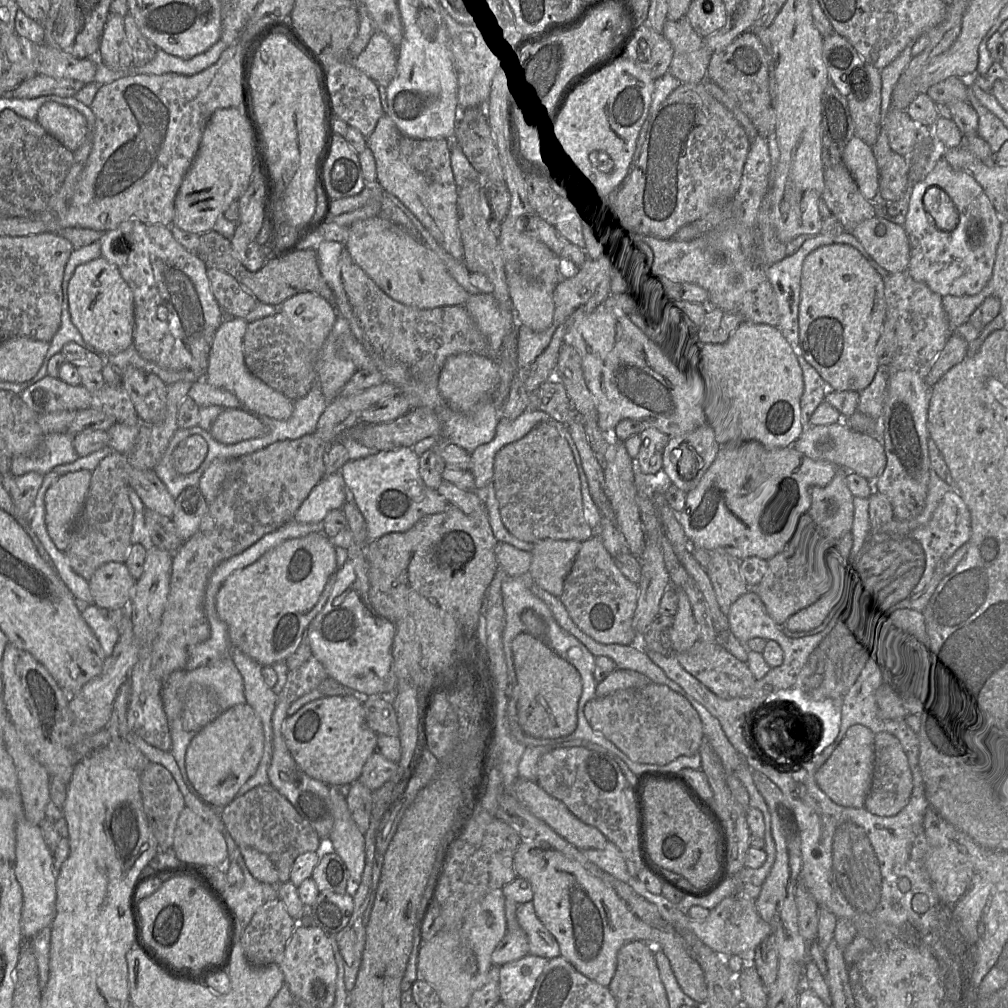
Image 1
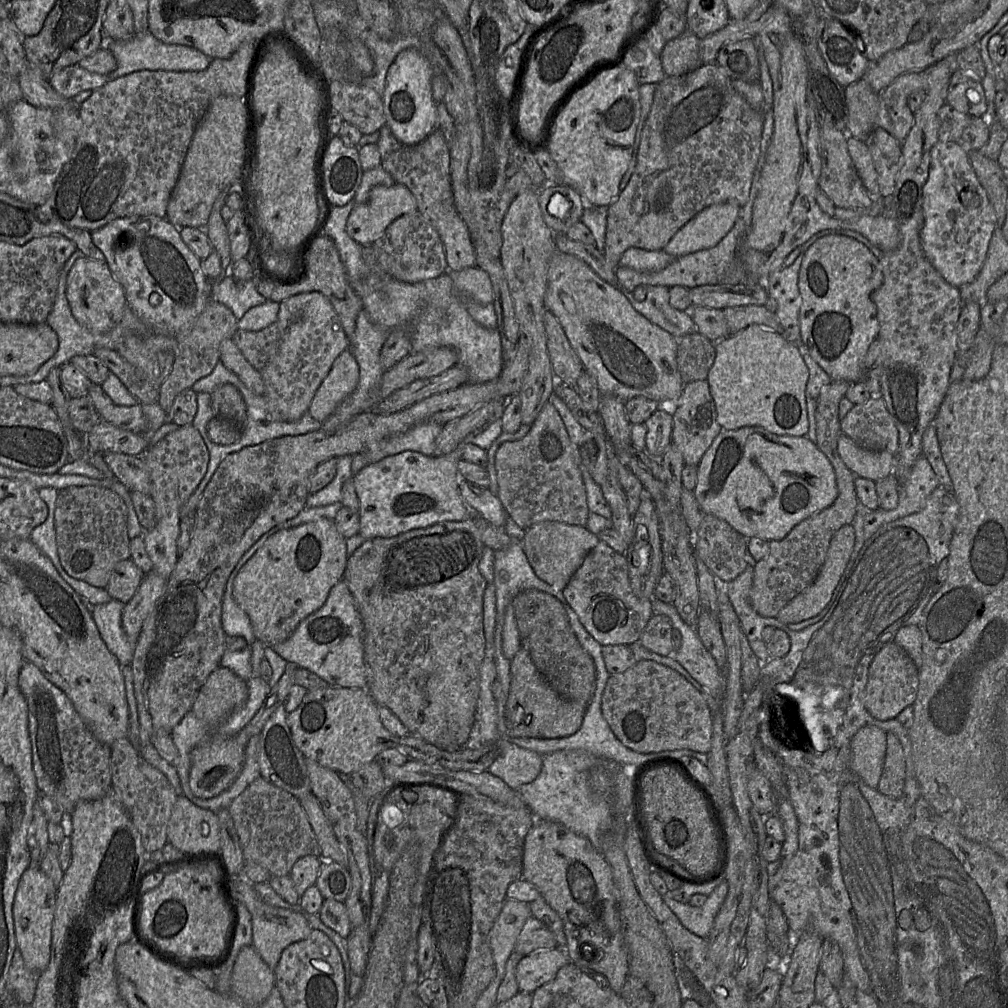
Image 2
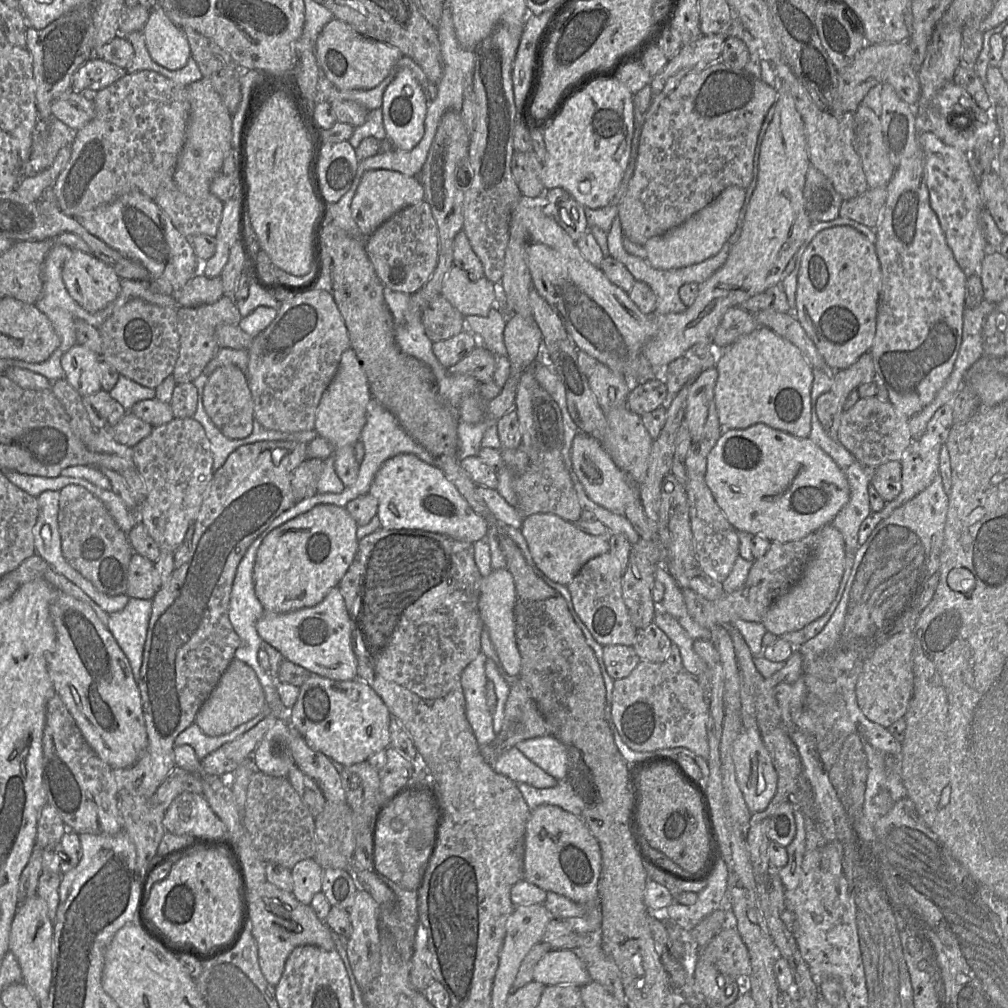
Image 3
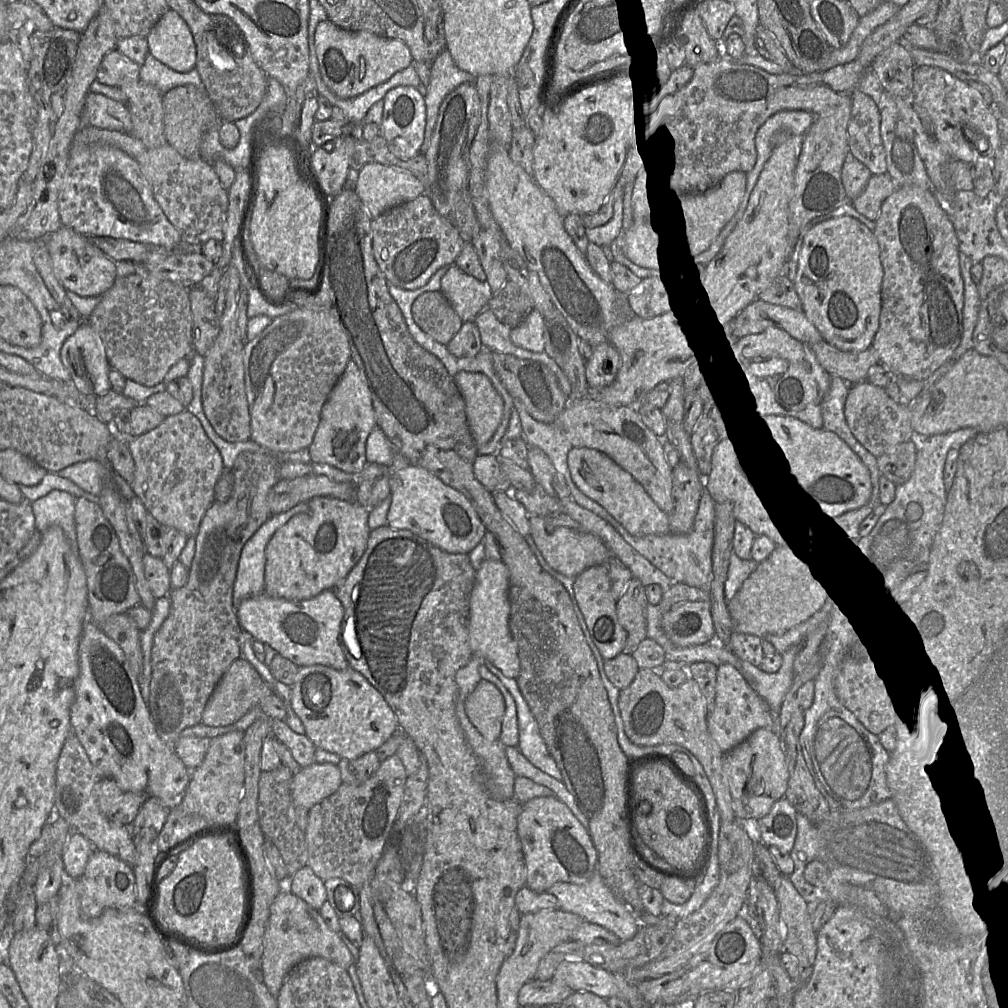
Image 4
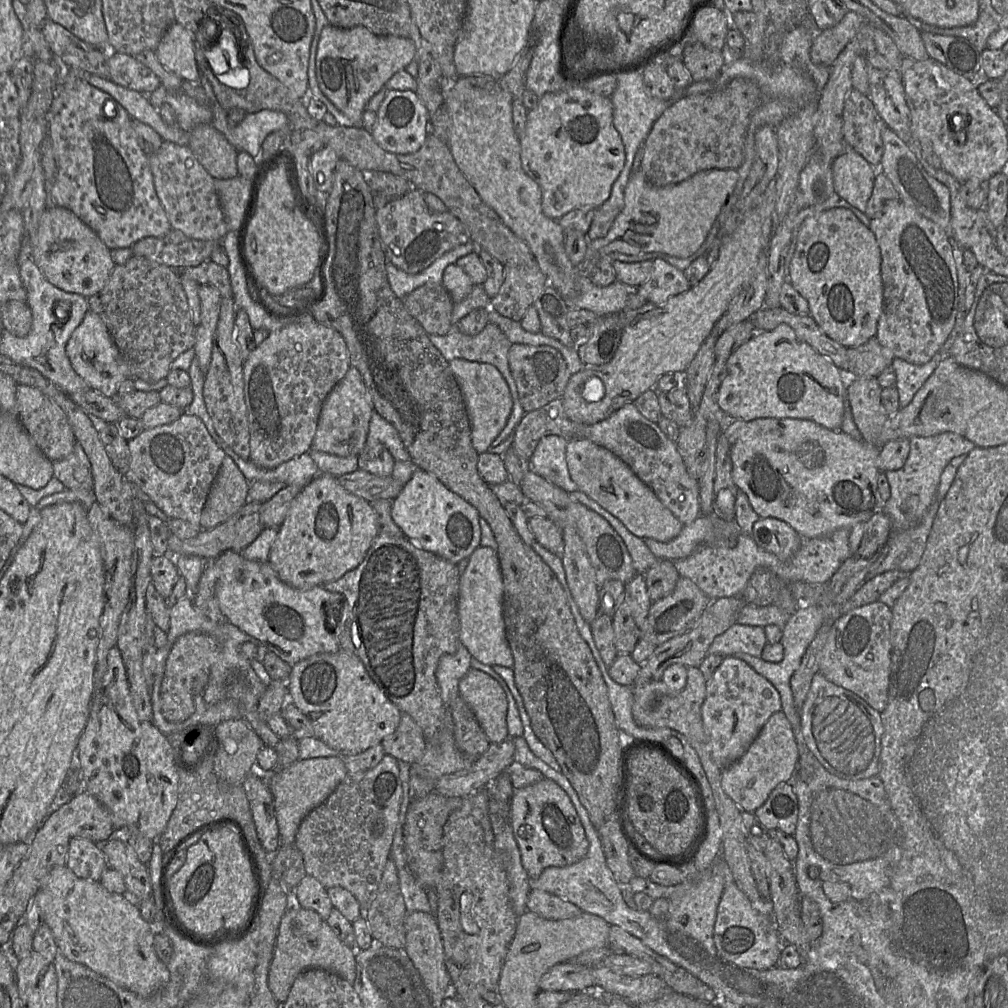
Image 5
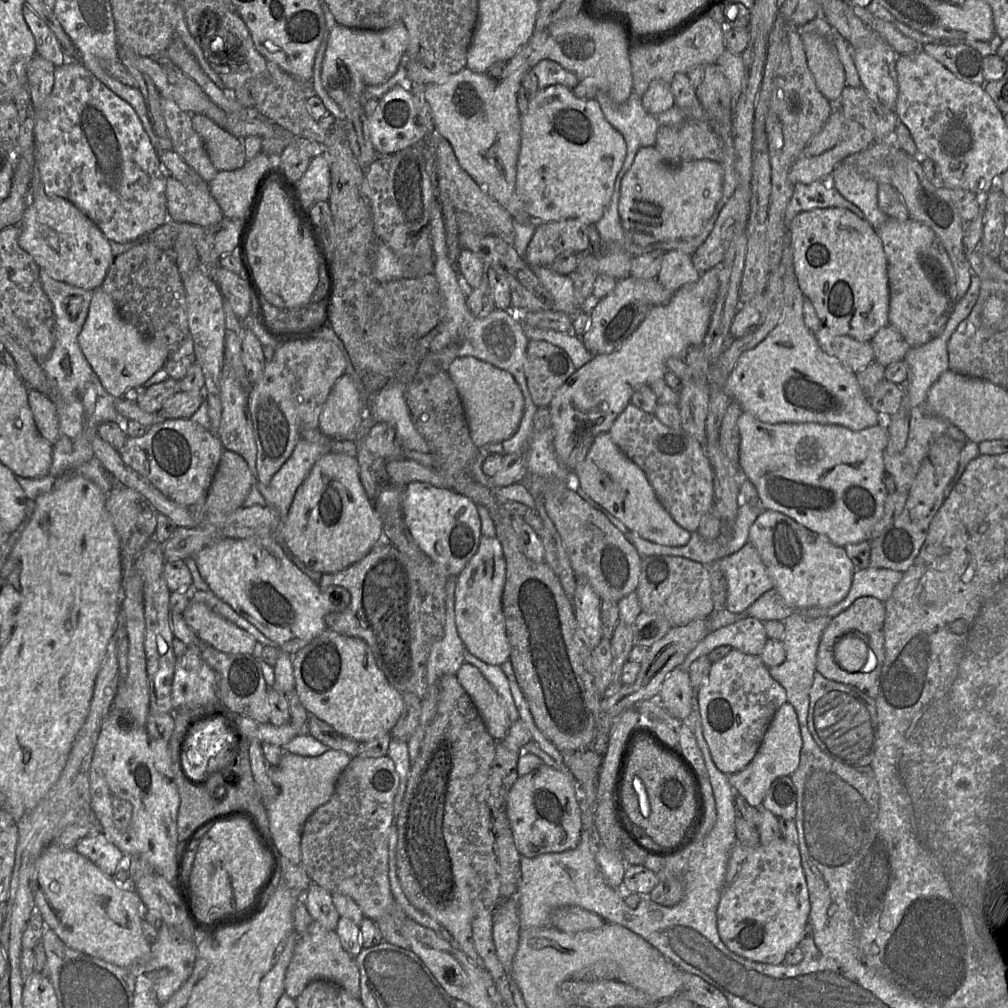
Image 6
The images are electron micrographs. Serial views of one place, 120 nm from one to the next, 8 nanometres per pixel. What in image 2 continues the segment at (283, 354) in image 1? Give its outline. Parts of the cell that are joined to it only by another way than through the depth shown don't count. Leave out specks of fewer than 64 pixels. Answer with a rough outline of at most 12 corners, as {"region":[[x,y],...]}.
{"region":[[276,323],[259,331],[237,329],[232,340],[259,372],[277,354]]}

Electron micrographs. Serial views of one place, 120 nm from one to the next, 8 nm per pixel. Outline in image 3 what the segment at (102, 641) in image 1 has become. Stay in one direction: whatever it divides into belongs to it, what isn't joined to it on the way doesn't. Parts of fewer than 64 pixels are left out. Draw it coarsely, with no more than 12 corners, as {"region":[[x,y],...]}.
{"region":[[130,598],[106,625],[137,684],[151,608]]}

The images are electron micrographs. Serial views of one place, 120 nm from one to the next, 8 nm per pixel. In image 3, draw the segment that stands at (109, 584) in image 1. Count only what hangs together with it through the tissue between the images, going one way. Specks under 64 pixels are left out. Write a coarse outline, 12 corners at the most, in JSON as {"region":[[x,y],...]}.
{"region":[[134,552],[125,595],[151,600],[161,586],[154,562]]}

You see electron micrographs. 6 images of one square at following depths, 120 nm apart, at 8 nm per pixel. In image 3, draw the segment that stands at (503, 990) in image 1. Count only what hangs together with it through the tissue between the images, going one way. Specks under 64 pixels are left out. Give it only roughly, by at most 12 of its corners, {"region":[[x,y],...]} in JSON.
{"region":[[551,950],[535,965],[545,986],[591,981],[572,950]]}

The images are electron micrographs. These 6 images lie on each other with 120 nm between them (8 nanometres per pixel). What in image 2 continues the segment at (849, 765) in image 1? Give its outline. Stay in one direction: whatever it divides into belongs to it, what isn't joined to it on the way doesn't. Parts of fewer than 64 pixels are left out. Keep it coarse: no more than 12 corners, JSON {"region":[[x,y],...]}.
{"region":[[865,725],[850,743],[850,768],[869,787],[882,774],[886,734]]}

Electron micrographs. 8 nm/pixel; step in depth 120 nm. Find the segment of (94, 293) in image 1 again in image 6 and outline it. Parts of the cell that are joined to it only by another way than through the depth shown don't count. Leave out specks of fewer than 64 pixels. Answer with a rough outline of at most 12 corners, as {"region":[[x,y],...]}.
{"region":[[34,195],[19,246],[51,278],[92,291],[110,241],[70,201]]}

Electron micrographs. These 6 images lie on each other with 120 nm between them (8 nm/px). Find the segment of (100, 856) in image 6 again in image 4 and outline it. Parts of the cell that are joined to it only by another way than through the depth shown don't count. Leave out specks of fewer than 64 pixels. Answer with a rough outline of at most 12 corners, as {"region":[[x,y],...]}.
{"region":[[72,832],[62,853],[66,877],[80,879],[95,846]]}

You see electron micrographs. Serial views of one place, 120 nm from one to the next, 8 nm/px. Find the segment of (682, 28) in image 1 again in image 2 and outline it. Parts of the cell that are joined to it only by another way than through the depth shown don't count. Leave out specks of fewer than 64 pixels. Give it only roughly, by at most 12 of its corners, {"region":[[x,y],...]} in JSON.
{"region":[[687,28],[660,55],[667,76],[703,65],[700,38]]}

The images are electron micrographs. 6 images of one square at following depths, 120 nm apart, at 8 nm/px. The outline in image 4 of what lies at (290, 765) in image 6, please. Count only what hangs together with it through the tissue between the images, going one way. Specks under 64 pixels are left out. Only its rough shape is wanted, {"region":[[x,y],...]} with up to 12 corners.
{"region":[[314,763],[293,774],[292,797],[310,810],[342,784],[338,765]]}

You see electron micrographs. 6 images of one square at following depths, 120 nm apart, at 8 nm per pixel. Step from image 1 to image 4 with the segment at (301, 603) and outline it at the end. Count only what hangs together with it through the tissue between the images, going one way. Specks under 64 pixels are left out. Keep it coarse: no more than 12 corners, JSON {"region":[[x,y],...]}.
{"region":[[316,496],[269,540],[264,591],[335,588],[367,547],[370,510]]}

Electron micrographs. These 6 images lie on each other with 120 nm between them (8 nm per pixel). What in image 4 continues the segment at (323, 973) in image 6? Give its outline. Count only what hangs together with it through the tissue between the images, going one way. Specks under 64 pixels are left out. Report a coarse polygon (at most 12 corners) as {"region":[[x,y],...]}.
{"region":[[283,888],[271,905],[261,972],[277,998],[301,961],[354,964],[319,911]]}

